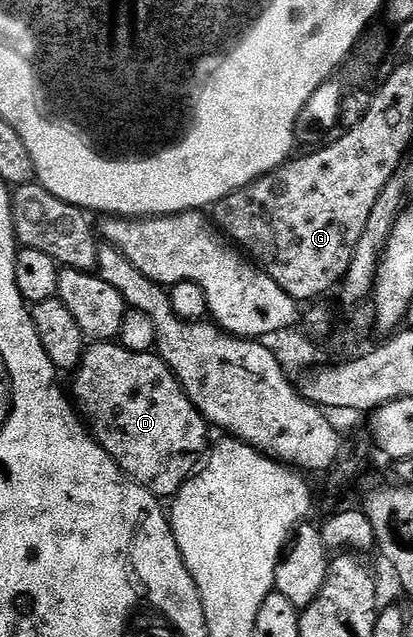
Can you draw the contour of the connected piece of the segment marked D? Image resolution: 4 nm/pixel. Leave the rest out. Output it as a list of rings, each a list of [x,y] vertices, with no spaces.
[[[115,340],[95,342],[94,344],[88,345],[87,349],[84,350],[83,359],[78,370],[74,371],[73,378],[75,378],[73,402],[87,429],[91,431],[91,437],[101,444],[101,448],[105,448],[105,452],[109,452],[111,459],[122,468],[127,477],[132,478],[137,484],[144,486],[150,494],[155,495],[160,500],[174,499],[175,495],[179,493],[179,490],[186,482],[190,478],[195,477],[197,471],[200,469],[201,463],[204,461],[205,455],[208,453],[209,441],[207,442],[207,430],[209,431],[209,423],[189,400],[189,396],[183,391],[181,384],[175,379],[175,374],[163,363],[163,359],[159,357],[158,353],[142,354],[141,352],[129,352]]]

